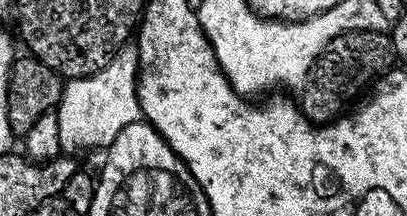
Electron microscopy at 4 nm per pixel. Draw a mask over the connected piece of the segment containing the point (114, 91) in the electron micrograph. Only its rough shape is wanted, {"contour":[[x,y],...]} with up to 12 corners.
{"contour":[[138,45],[70,79],[55,112],[64,154],[108,148],[142,120]]}

